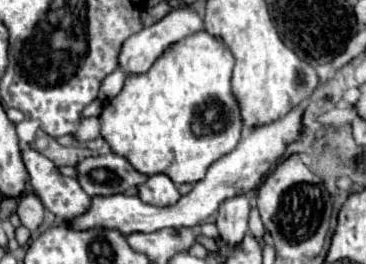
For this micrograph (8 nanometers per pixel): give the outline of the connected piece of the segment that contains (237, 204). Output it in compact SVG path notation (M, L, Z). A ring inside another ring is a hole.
M234 197L222 203L216 217L216 227L226 247L238 247L242 243L248 231L248 213L250 205L246 197Z

